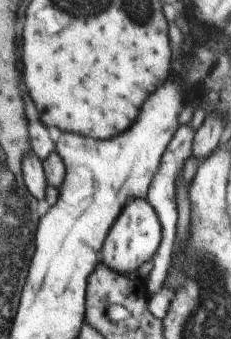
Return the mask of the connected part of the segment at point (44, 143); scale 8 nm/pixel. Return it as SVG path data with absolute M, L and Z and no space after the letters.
M23 83L21 89L32 151L43 162L53 150L56 150L56 142L51 139L49 130L39 121L39 111L35 109L35 105L33 105L33 101L31 101L31 97L29 97L29 93L27 93Z

